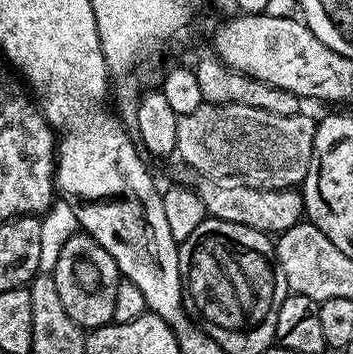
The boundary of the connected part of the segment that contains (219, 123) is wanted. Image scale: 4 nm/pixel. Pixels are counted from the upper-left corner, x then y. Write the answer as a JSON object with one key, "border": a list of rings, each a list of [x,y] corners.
{"border":[[[203,103],[192,114],[178,117],[177,155],[206,180],[229,178],[253,188],[297,189],[308,174],[314,149],[315,117],[281,116],[243,104]]]}

